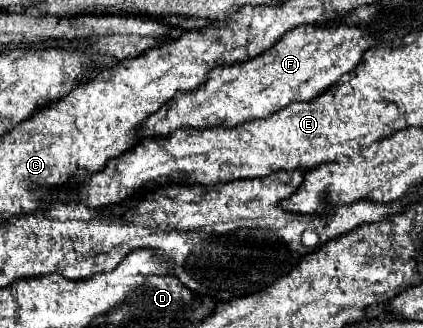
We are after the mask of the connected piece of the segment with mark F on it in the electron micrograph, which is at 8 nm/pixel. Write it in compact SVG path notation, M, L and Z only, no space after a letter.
M303 24L289 30L275 46L245 62L223 64L209 72L207 84L191 92L177 92L159 112L149 116L143 136L167 136L177 128L237 126L245 120L267 118L291 102L309 102L333 86L343 74L351 72L375 38L361 26L315 26Z

